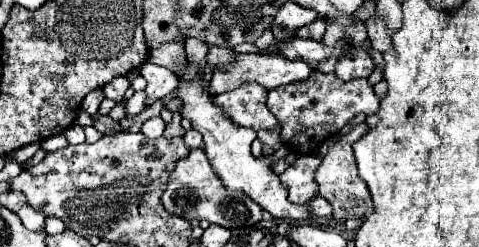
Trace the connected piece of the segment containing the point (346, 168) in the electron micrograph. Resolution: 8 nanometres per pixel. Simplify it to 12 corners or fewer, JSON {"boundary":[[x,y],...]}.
{"boundary":[[355,126],[329,148],[317,168],[319,194],[345,222],[373,212],[359,176],[353,144],[367,132]]}

